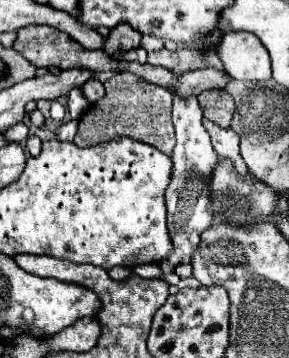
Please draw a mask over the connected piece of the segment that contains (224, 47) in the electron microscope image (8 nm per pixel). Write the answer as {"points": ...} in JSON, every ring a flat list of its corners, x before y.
{"points":[[224,32,216,54,224,66,224,72,234,80,262,82,272,76,268,50,250,32]]}

